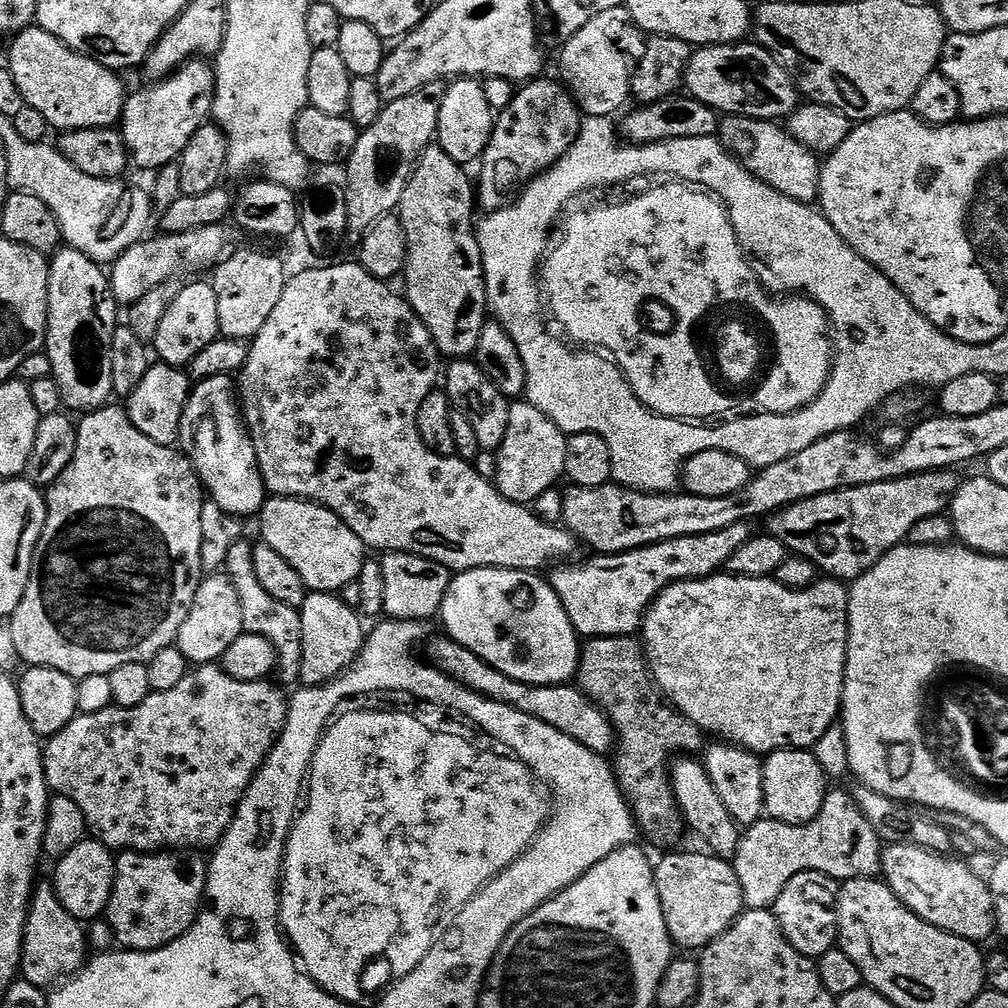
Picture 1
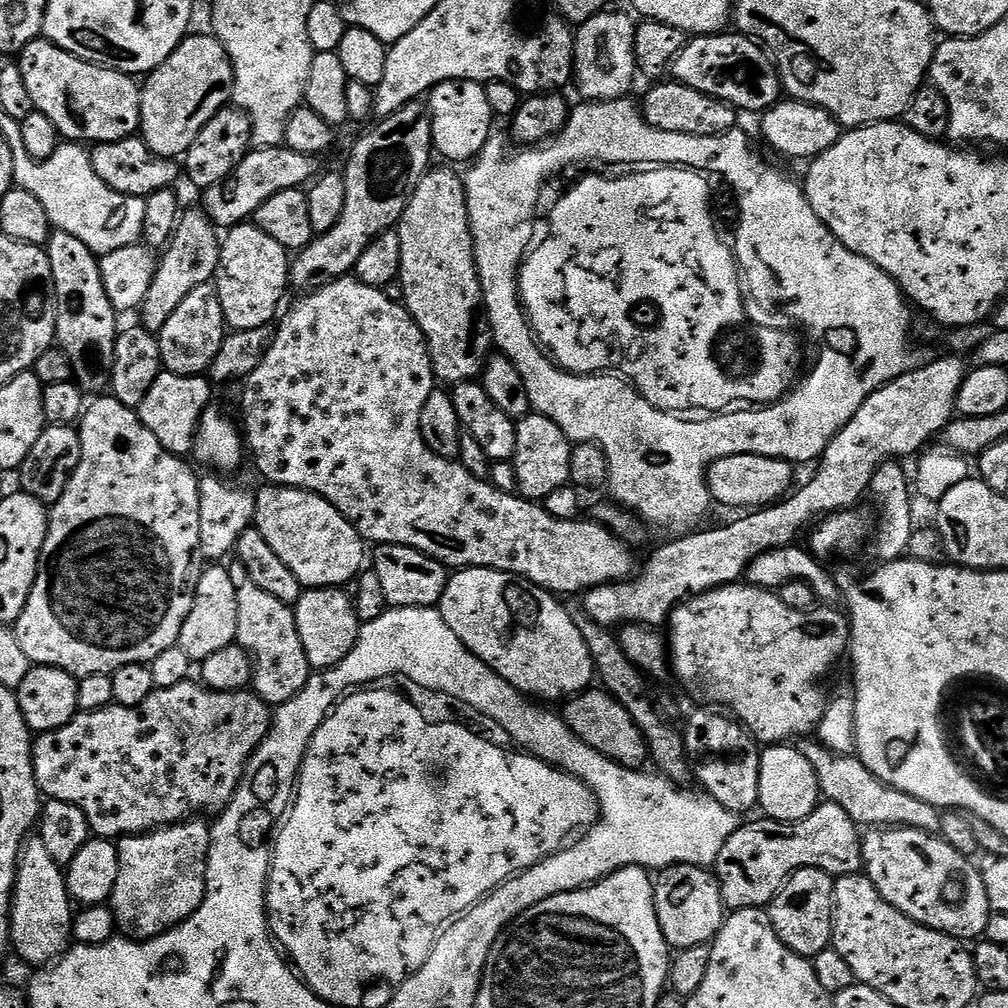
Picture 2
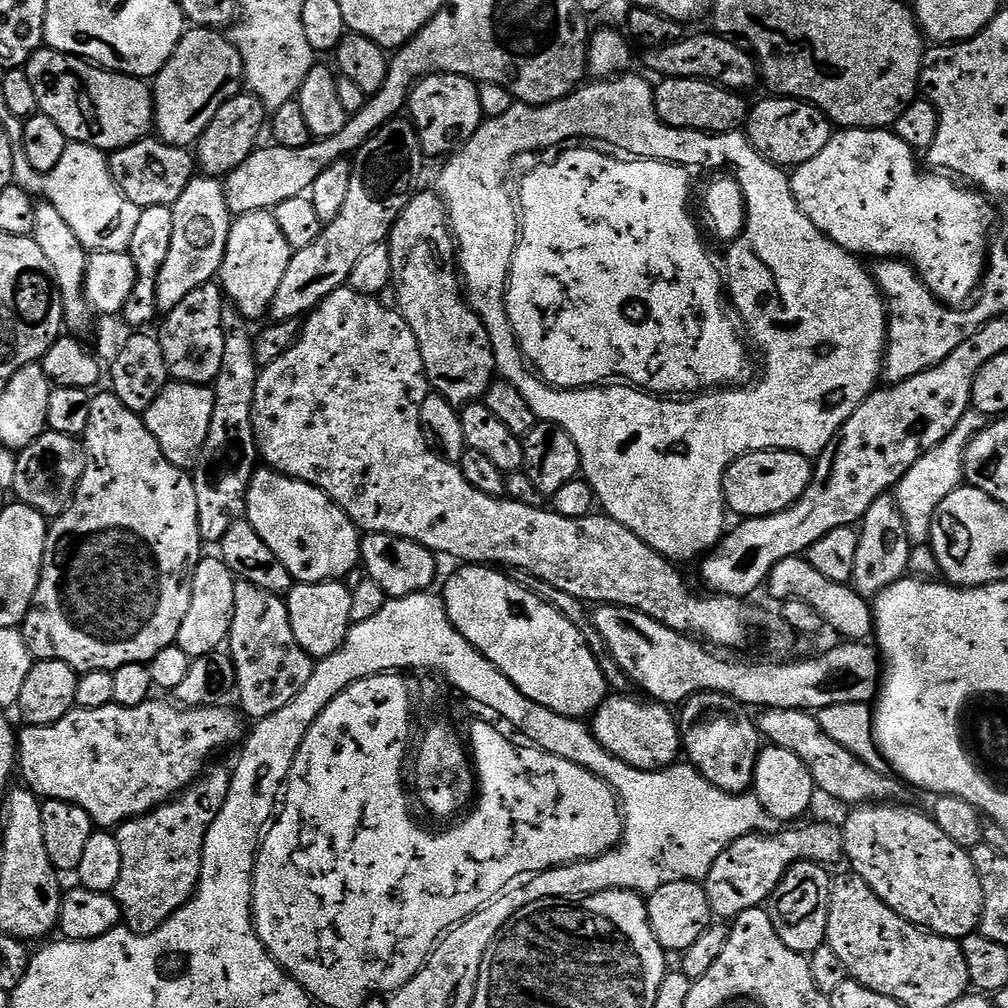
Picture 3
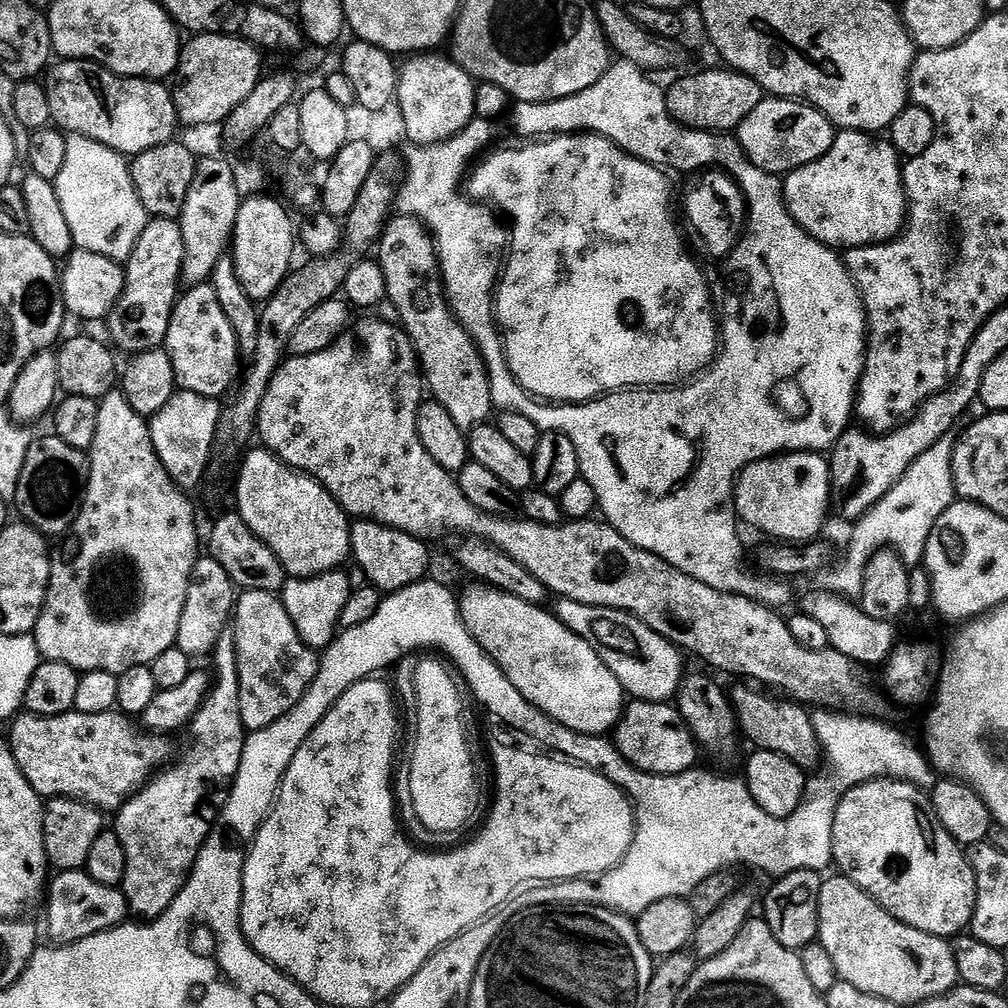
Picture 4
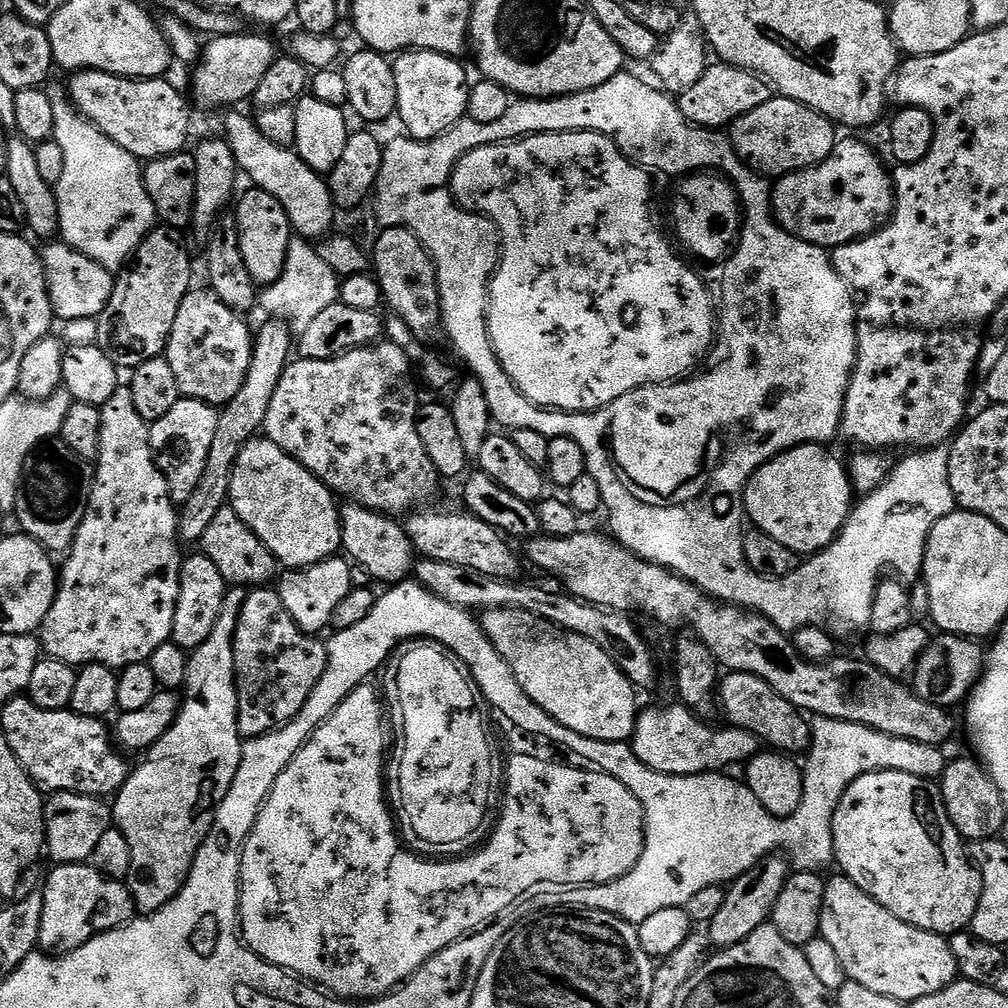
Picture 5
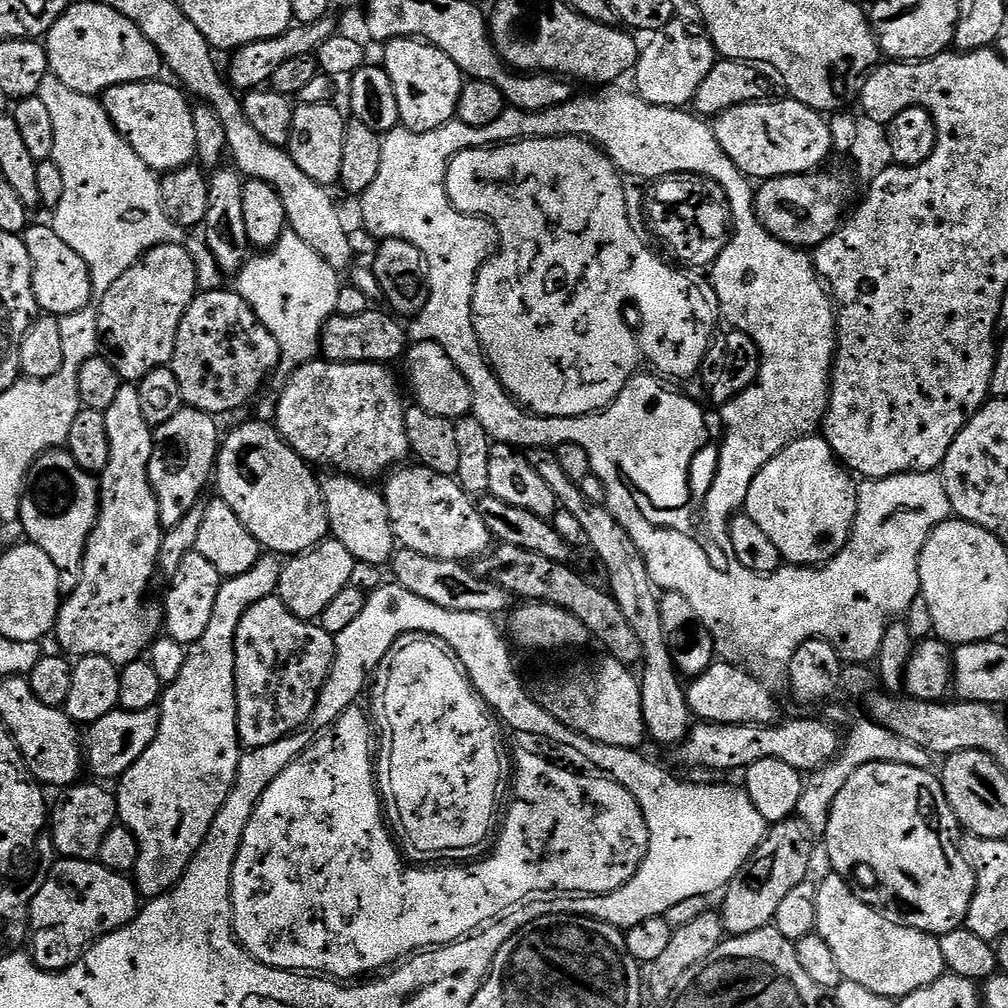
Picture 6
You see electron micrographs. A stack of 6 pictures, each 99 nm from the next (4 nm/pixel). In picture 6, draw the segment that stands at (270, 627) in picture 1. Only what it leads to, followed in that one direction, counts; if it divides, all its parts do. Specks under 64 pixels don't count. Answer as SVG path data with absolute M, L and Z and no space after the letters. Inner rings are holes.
M273 594L262 598L262 602L254 602L254 606L242 614L242 622L238 622L238 634L234 638L234 654L236 725L240 742L245 749L261 748L301 731L311 721L314 706L336 657L336 642L326 630L320 628L319 623L290 614L279 596Z

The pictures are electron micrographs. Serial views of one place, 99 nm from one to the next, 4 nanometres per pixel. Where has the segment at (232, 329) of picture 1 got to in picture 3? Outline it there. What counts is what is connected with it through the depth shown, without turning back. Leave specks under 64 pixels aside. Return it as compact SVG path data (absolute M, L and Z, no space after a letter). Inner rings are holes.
M255 212L233 219L218 283L227 303L234 305L244 315L245 321L260 320L271 313L274 294L278 294L278 286L282 286L282 277L286 274L286 266L290 266L293 251L290 242L286 242L286 234L278 230L278 222L272 212Z

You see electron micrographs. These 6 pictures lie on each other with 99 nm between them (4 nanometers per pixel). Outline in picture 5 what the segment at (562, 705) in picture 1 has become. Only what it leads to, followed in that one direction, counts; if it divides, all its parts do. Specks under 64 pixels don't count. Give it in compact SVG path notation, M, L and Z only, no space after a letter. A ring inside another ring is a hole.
M679 702L669 708L648 708L636 717L631 745L638 762L650 770L671 776L700 776L704 772L724 772L731 764L747 765L759 756L762 742L750 730L731 726L715 728L707 719L698 717Z

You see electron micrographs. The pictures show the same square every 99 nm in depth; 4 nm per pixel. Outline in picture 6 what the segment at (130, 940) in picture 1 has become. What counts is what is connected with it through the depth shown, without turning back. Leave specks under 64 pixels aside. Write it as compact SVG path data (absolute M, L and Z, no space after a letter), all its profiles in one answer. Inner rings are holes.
M261 555L260 561L246 574L227 577L218 590L218 598L214 601L214 615L206 625L206 634L198 638L187 649L186 666L182 666L182 674L173 684L167 685L158 705L160 709L160 725L154 742L119 777L120 789L115 789L116 814L119 823L138 838L138 862L134 873L137 893L144 898L166 896L173 886L186 874L194 854L202 846L210 826L214 826L214 818L218 818L218 810L226 802L230 790L236 781L242 745L238 726L236 725L236 655L234 654L234 638L238 634L238 622L242 622L242 614L254 606L254 602L262 602L262 598L273 595L280 581L282 564L275 555Z

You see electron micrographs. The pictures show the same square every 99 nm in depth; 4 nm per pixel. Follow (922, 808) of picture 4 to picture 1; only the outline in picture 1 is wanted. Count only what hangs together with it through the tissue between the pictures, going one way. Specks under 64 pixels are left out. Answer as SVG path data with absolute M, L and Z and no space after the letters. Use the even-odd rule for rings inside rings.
M892 842L880 857L880 876L889 890L930 926L963 940L981 942L996 932L994 902L987 879L967 866L963 859L940 855L920 845Z

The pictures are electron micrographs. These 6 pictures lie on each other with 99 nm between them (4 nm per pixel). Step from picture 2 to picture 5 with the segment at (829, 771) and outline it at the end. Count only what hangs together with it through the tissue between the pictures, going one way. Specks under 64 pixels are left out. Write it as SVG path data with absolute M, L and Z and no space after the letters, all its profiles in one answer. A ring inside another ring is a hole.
M728 672L725 677L718 684L718 704L722 712L724 708L724 716L728 719L725 721L731 727L750 730L750 734L754 734L769 749L781 754L803 753L811 745L811 723L806 719L805 713L795 708L786 698L782 698L778 690L774 690L754 674Z

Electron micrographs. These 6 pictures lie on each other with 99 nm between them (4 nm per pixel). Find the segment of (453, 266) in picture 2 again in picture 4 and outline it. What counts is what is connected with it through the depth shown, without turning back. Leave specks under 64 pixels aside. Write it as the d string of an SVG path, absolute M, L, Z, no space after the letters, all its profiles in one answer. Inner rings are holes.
M396 214L384 226L384 235L378 241L379 252L378 263L382 266L382 274L386 274L388 298L398 306L401 315L400 324L412 339L412 347L416 349L427 391L428 388L432 391L429 392L431 399L446 406L450 418L454 418L454 422L458 422L460 429L467 434L493 415L492 387L480 347L472 340L472 335L456 321L456 315L448 307L448 298L444 294L444 281L440 275L440 258L436 255L436 242L419 218Z

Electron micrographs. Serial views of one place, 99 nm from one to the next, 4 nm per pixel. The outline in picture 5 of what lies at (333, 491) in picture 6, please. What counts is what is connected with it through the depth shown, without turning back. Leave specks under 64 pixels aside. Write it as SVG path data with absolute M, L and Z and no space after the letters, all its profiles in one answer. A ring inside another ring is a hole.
M348 502L340 508L340 525L342 548L347 559L353 565L367 570L373 581L381 580L384 586L395 586L413 575L418 556L403 523L380 512L371 512L360 504Z

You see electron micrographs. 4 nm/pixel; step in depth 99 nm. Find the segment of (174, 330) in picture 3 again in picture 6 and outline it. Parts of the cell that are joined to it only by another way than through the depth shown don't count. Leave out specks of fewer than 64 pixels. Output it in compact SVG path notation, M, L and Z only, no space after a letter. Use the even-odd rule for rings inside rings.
M201 291L190 302L182 326L178 326L170 365L178 386L182 386L185 405L217 418L254 399L256 391L280 363L280 347L270 330L266 330L239 292L224 291Z

